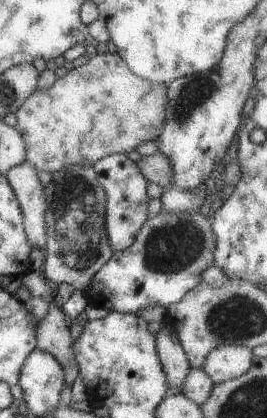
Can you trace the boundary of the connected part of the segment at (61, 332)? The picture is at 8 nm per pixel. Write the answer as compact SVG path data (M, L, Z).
M50 304L46 315L36 325L35 347L50 353L62 366L64 385L72 385L79 371L79 365L73 354L68 332L69 327L64 319L65 313L56 304Z

